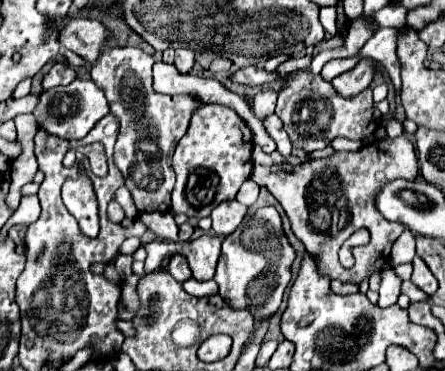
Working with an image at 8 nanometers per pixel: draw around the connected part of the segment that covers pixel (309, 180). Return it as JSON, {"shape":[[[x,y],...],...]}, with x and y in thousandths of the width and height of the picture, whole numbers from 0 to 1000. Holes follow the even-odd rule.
{"shape":[[[901,364],[892,375],[838,380],[816,391],[807,407],[775,412],[757,407],[739,429],[703,429],[681,445],[627,439],[609,450],[569,445],[564,482],[578,499],[591,499],[609,515],[609,526],[631,547],[636,569],[654,590],[658,628],[681,650],[685,671],[712,709],[712,730],[730,747],[762,752],[771,763],[811,763],[829,752],[838,736],[856,730],[870,709],[883,650],[901,633],[906,606],[870,596],[843,553],[843,526],[861,499],[888,482],[928,488],[942,466],[937,423],[928,385]],[[807,612],[829,617],[834,650],[816,666],[811,709],[798,709],[789,725],[762,720],[757,677],[771,650],[802,623]]]}

